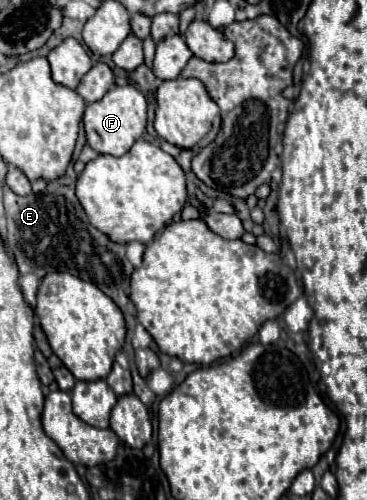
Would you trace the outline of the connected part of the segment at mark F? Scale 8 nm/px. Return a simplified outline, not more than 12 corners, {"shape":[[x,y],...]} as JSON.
{"shape":[[131,84],[89,104],[83,126],[99,154],[123,156],[147,124]]}

